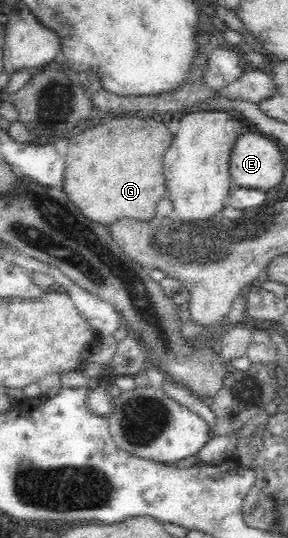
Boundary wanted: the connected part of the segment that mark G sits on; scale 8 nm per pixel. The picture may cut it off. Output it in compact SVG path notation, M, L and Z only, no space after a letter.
M115 116L108 123L81 128L68 140L62 188L83 217L107 229L122 217L135 221L152 221L156 217L158 201L166 189L162 175L164 155L174 141L165 119Z

